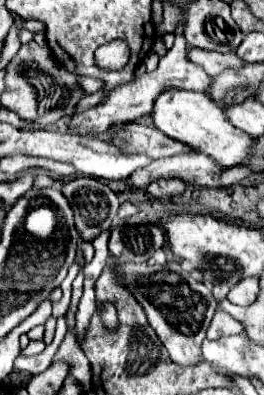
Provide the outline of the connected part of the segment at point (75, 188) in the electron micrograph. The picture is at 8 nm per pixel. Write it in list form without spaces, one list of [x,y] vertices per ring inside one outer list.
[[[81,177],[63,183],[61,193],[75,213],[75,227],[83,241],[91,243],[99,231],[111,227],[119,209],[119,199],[105,183]]]

